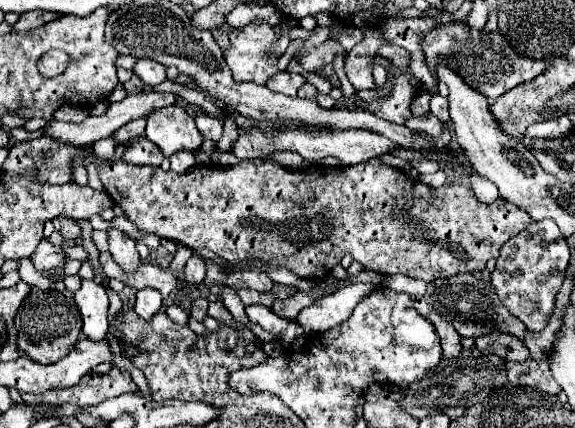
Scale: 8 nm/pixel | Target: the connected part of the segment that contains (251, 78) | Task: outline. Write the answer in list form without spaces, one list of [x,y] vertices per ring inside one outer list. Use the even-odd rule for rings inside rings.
[[[255,20],[245,28],[233,28],[229,40],[231,46],[223,52],[223,58],[233,72],[233,80],[265,86],[267,80],[279,72],[279,56],[267,54],[269,46],[277,42],[277,36],[267,22]]]

